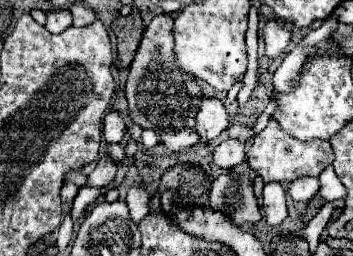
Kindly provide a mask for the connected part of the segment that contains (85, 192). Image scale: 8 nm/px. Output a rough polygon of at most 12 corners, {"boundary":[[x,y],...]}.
{"boundary":[[81,187],[71,207],[73,221],[107,189]]}

